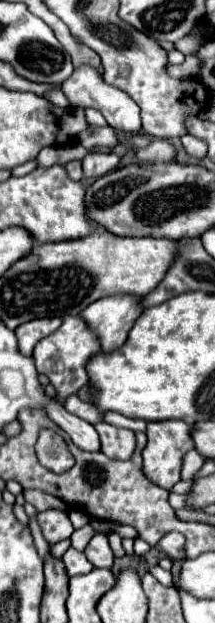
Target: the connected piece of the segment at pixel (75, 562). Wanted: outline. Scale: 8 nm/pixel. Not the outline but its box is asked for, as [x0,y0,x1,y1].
[62,548,92,576]

